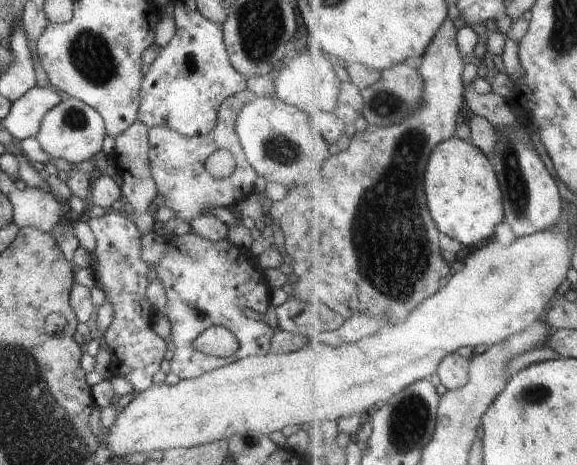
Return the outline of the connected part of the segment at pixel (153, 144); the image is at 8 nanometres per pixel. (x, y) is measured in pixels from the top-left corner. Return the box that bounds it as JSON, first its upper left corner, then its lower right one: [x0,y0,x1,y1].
[148,96,259,221]

